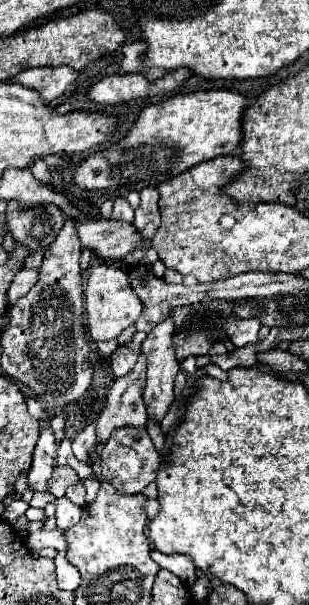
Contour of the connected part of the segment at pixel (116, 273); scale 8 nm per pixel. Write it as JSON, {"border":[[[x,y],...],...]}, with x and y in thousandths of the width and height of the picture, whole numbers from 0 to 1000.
{"border":[[[307,438],[294,445],[275,478],[275,511],[282,511],[282,544],[307,564],[372,560],[398,544],[430,537],[456,517],[450,491],[430,484],[417,458],[366,438]]]}

